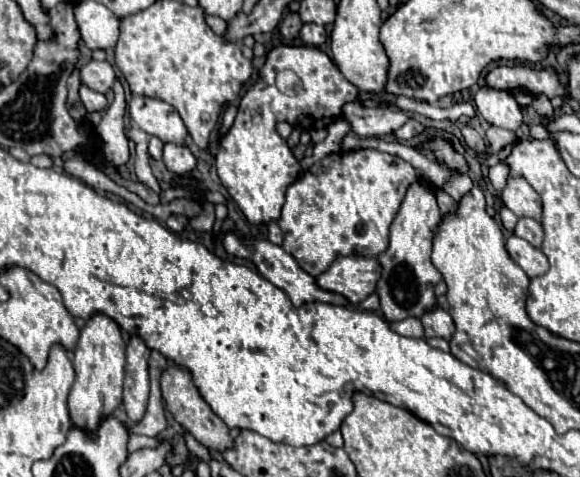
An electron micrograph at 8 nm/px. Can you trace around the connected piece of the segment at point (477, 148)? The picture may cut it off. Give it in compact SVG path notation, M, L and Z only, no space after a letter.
M462 126L462 136L464 136L464 142L468 148L472 148L474 152L486 152L486 142L484 138L472 128L472 126Z

